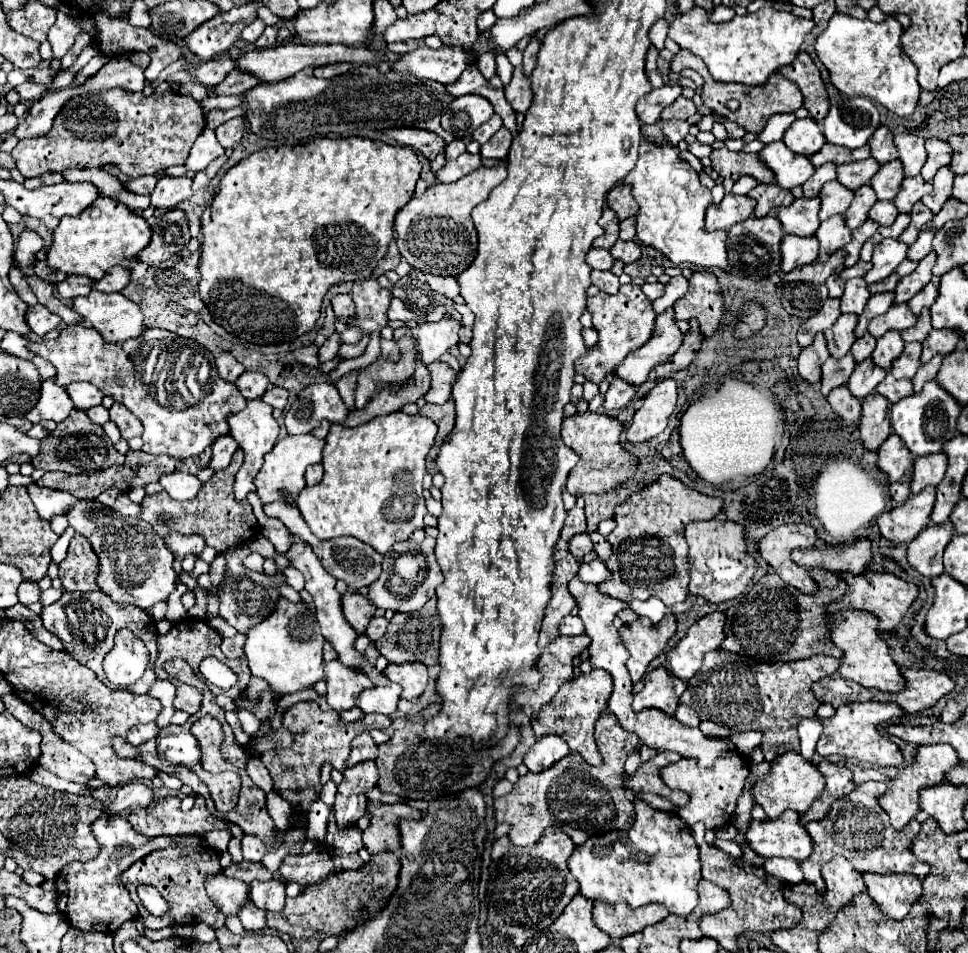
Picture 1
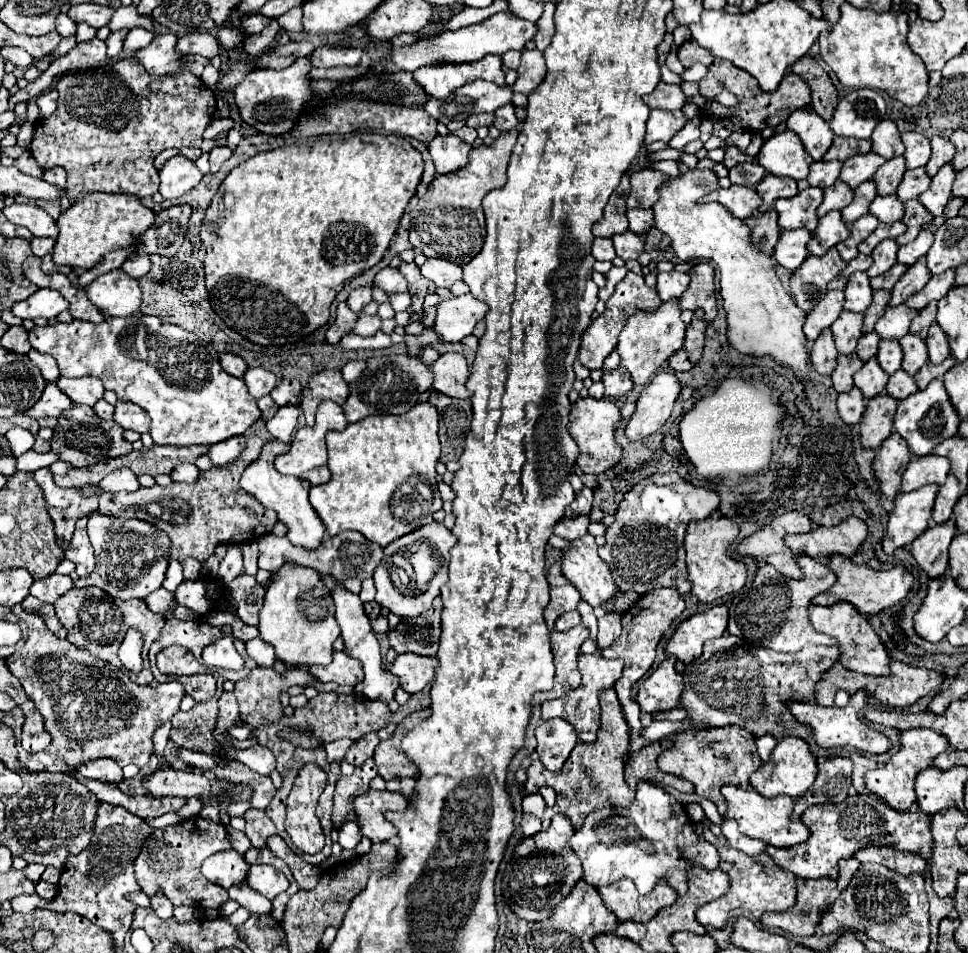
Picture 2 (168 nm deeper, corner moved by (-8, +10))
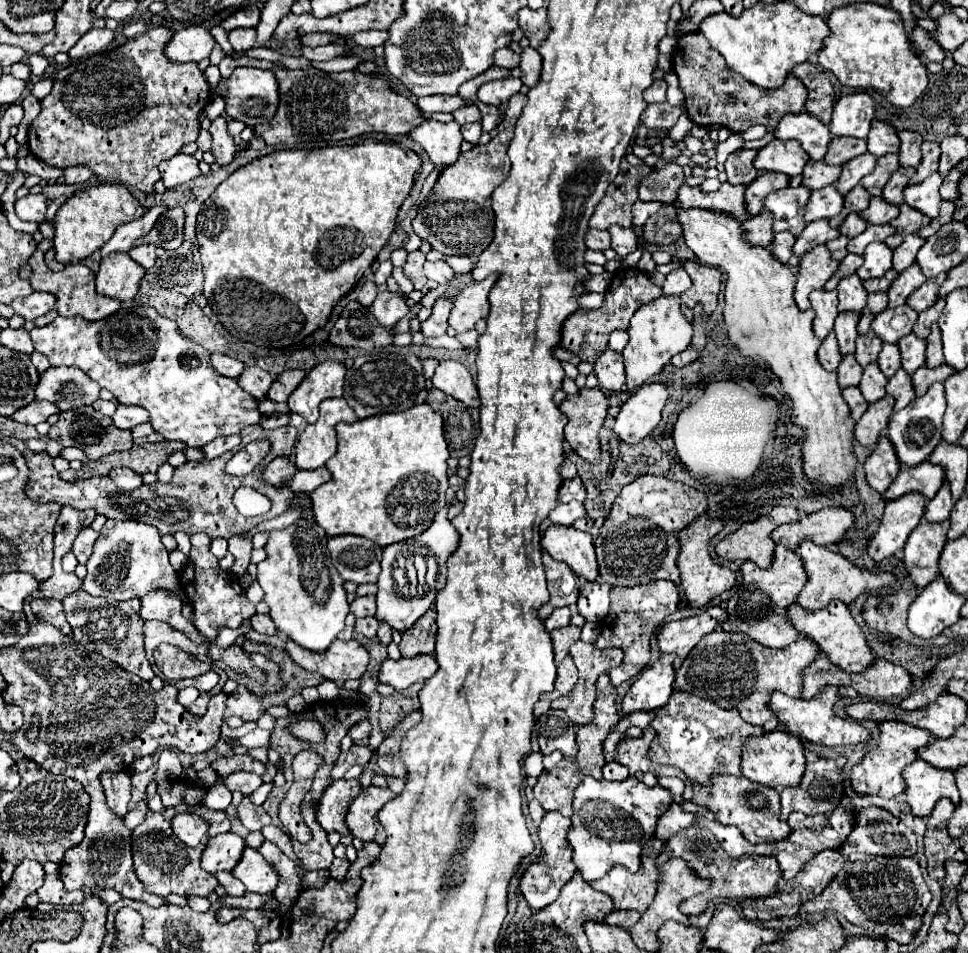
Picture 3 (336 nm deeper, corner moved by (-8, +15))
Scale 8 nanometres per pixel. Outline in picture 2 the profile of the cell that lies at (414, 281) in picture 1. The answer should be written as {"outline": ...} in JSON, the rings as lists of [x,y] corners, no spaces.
{"outline":[[[402,262],[398,270],[400,270],[400,272],[402,272],[402,276],[408,280],[408,284],[410,284],[410,286],[416,286],[416,284],[422,280],[422,274],[420,274],[420,270],[418,270],[418,266],[416,266],[414,262],[410,262],[410,264]]]}

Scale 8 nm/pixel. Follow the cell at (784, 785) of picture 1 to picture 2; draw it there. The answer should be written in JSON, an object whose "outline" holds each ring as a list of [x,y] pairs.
{"outline":[[[788,736],[786,740],[776,744],[776,748],[772,750],[770,760],[766,764],[762,764],[750,776],[750,784],[758,794],[762,794],[766,798],[776,798],[776,796],[782,796],[782,794],[792,796],[792,798],[800,798],[814,784],[816,774],[818,774],[818,764],[816,764],[816,758],[810,752],[808,742]]]}

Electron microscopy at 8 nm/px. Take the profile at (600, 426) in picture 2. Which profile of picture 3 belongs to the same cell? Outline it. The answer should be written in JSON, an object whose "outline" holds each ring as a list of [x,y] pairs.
{"outline":[[[580,389],[576,395],[566,395],[560,405],[560,411],[566,413],[568,425],[564,429],[564,437],[570,447],[586,461],[600,461],[600,445],[598,445],[598,429],[602,427],[608,411],[606,395],[596,389]]]}

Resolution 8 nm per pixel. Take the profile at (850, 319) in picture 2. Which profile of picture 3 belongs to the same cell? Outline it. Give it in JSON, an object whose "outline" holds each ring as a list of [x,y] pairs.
{"outline":[[[846,311],[846,313],[840,313],[836,317],[836,323],[834,323],[834,333],[838,337],[838,343],[840,343],[840,353],[842,355],[850,355],[856,351],[856,337],[858,337],[858,331],[856,331],[856,323],[860,319],[860,313],[854,313],[854,311]]]}

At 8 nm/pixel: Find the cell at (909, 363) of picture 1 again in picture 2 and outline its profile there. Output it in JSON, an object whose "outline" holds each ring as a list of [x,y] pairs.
{"outline":[[[906,334],[900,338],[902,350],[904,350],[904,362],[902,370],[906,370],[910,376],[914,376],[926,362],[928,362],[928,352],[926,352],[926,342],[914,334]]]}

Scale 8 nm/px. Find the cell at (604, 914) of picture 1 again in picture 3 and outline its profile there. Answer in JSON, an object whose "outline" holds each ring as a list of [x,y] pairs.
{"outline":[[[652,839],[646,845],[642,845],[642,865],[636,873],[614,867],[606,877],[600,881],[594,881],[592,887],[596,891],[608,893],[614,901],[614,909],[634,909],[638,913],[644,913],[654,899],[656,893],[656,879],[660,865],[656,863],[660,851],[664,847],[664,841]]]}

